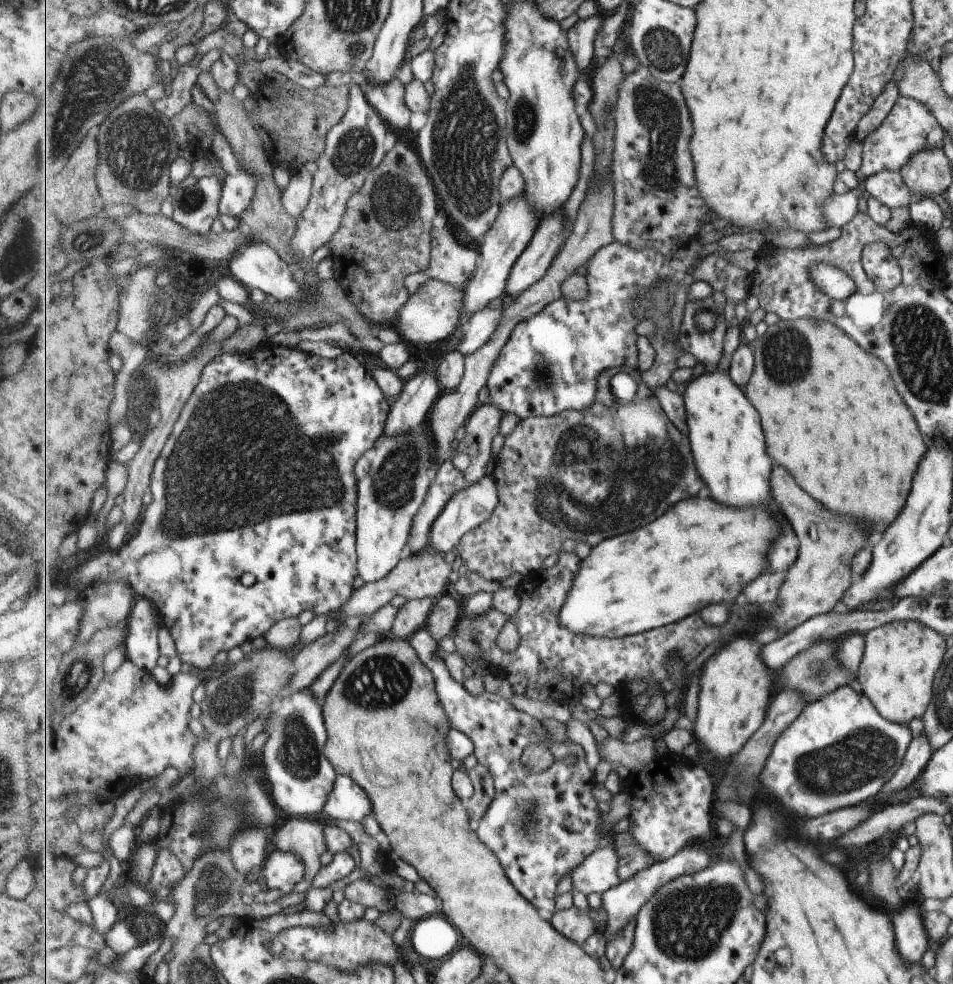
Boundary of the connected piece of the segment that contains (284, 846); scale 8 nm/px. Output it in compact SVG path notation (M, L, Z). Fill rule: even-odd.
M291 817L275 834L270 836L274 848L297 854L306 863L306 879L311 880L324 868L321 854L329 850L327 846L327 824L313 817Z

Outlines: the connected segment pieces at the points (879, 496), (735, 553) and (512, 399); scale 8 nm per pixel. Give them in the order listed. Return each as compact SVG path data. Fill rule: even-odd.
M814 318L780 320L769 326L752 345L756 363L745 391L761 412L771 458L787 466L799 486L833 514L869 520L869 530L881 532L901 510L901 502L905 502L911 486L911 476L925 452L917 424L897 394L887 368L863 352L839 327Z
M689 498L647 524L647 528L643 526L635 532L604 540L581 560L575 585L561 610L561 626L573 634L621 639L679 622L711 604L735 602L753 580L769 572L767 550L780 536L782 528L777 526L777 516L781 516L777 510L773 510L773 514L771 510L739 510L711 498Z
M615 240L598 250L588 263L590 295L584 301L572 301L563 296L515 327L493 365L488 380L489 402L499 405L505 414L519 415L522 420L529 417L552 417L569 409L588 409L595 402L597 376L603 370L619 366L637 369L639 350L635 328L639 316L634 316L634 298L645 287L650 289L650 286L660 281L663 268L666 268L666 258L655 249L632 249Z

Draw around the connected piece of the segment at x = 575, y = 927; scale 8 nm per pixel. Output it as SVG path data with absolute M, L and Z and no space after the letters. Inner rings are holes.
M576 905L568 910L557 910L549 922L553 923L563 936L581 946L596 934L598 924L589 912L581 910Z

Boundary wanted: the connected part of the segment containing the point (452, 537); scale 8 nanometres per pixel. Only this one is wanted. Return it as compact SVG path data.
M493 475L485 477L480 481L470 484L469 488L459 491L441 511L437 520L433 523L431 534L431 546L437 554L445 554L454 549L458 549L462 538L476 526L482 525L493 516L498 502L498 486Z

